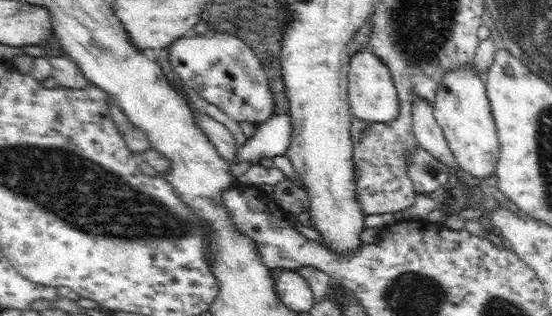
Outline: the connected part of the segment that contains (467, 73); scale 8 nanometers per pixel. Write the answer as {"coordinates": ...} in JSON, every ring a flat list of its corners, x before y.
{"coordinates":[[471,69,453,71,443,81,445,87,435,91,433,115,445,134,455,161,471,177,486,179,494,175,494,161,498,152,497,130,486,94,485,82]]}

